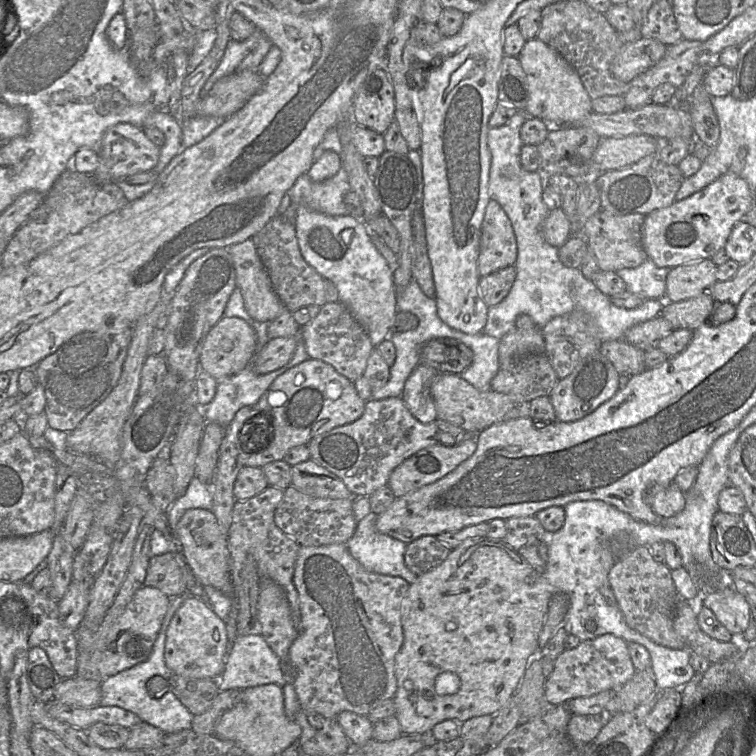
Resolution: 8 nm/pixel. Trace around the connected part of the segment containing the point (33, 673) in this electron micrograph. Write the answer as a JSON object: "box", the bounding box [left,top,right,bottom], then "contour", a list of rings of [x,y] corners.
{"box":[27,647,62,702],"contour":[[[40,647],[28,651],[27,679],[35,700],[49,702],[62,680],[55,672],[46,652]]]}

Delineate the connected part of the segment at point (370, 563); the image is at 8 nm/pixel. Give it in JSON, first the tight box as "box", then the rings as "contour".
{"box":[346,511,417,583],"contour":[[[371,511],[358,521],[355,533],[346,543],[349,553],[368,571],[414,583],[417,575],[406,567],[404,561],[407,544],[378,532],[375,526],[377,516]]]}

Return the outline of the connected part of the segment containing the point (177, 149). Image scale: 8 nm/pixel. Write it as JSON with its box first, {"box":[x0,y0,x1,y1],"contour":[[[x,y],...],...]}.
{"box":[143,110,183,175],"contour":[[[167,110],[155,111],[150,114],[143,123],[144,127],[155,127],[160,130],[165,137],[165,143],[160,147],[159,160],[152,170],[158,175],[183,149],[182,129],[178,119],[170,115]]]}

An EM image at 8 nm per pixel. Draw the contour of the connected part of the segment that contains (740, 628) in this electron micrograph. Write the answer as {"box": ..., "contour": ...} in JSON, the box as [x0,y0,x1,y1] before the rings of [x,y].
{"box":[701,586,751,635],"contour":[[[732,586],[703,593],[701,604],[708,607],[732,635],[743,634],[749,626],[751,620],[749,604]]]}

